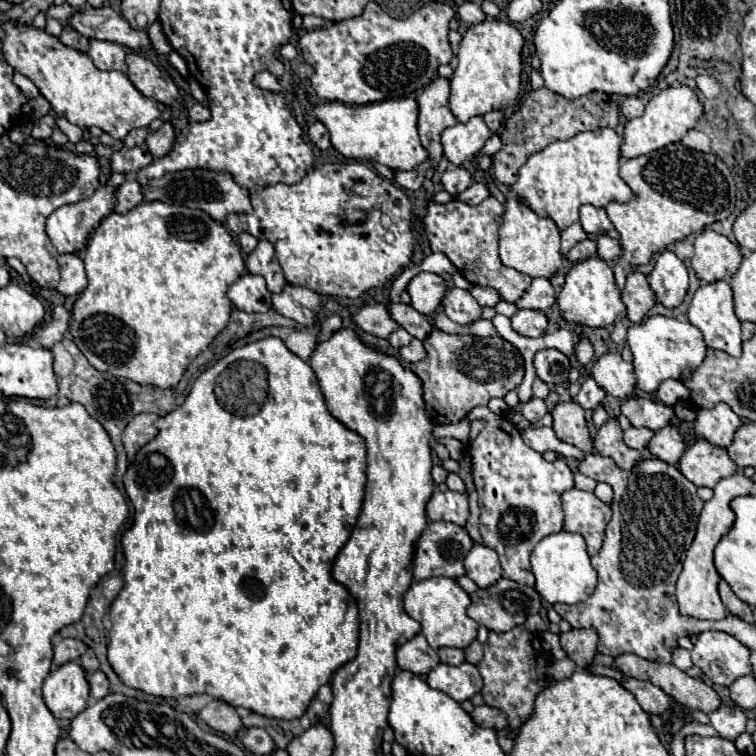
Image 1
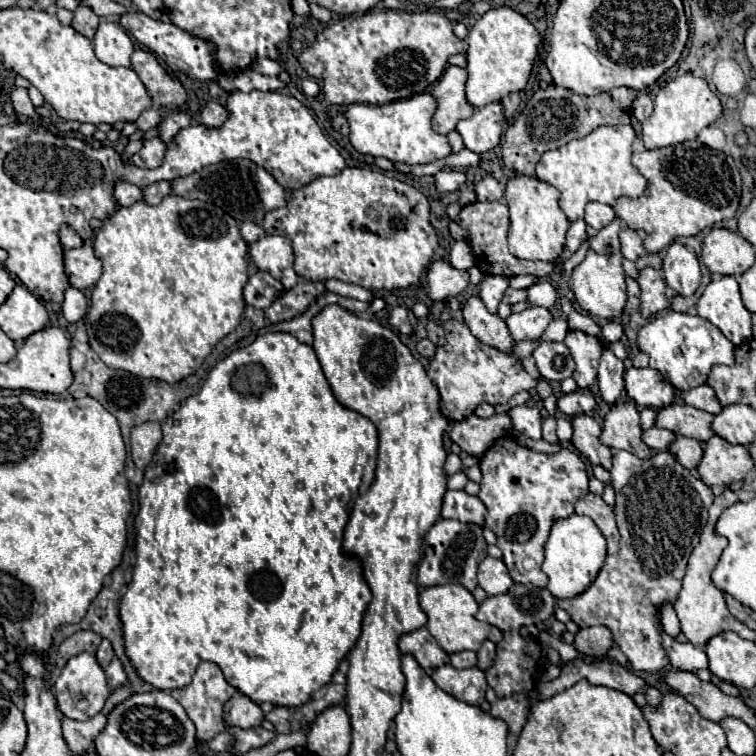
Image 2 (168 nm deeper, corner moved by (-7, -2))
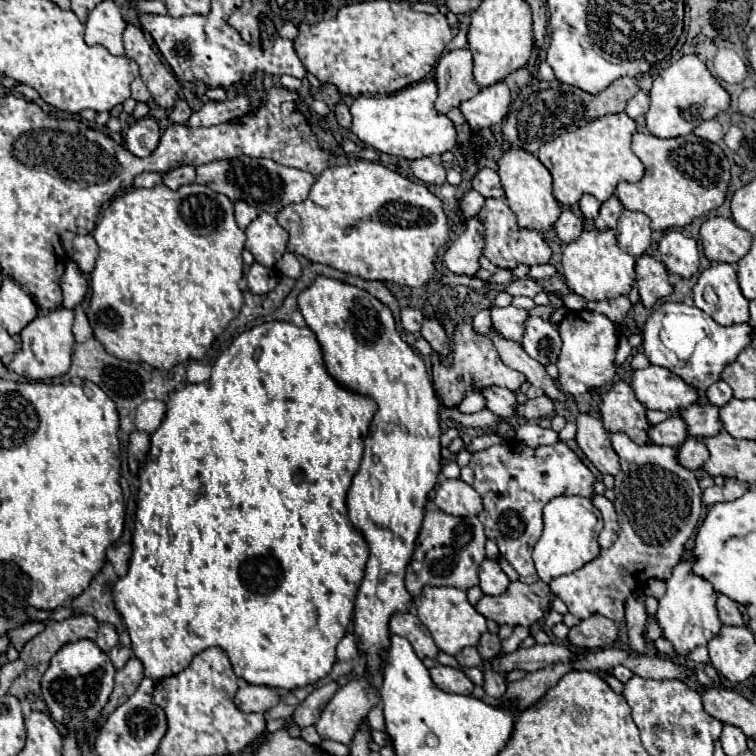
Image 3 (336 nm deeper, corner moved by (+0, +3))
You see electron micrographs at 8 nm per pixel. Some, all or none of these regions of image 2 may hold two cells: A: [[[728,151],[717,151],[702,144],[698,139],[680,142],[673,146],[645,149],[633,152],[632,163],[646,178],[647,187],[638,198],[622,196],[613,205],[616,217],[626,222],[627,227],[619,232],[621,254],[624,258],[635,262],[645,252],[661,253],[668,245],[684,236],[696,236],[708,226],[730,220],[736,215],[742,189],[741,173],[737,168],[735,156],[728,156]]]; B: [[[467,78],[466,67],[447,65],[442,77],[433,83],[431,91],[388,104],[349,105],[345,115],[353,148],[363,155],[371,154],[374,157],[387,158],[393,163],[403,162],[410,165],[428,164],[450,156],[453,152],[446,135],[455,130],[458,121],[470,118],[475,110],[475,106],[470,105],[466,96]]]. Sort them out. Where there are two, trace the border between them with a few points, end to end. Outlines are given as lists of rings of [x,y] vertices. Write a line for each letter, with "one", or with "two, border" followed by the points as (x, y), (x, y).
A: two, border (627, 227), (642, 229), (645, 232), (642, 245), (646, 251)
B: two, border (431, 91), (437, 102), (431, 118), (431, 127), (438, 133), (445, 135)

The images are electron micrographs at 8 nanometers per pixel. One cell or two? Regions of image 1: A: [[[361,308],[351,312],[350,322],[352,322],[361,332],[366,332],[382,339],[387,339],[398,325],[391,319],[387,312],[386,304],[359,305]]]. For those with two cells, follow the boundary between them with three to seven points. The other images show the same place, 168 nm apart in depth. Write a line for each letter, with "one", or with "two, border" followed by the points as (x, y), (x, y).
A: one

